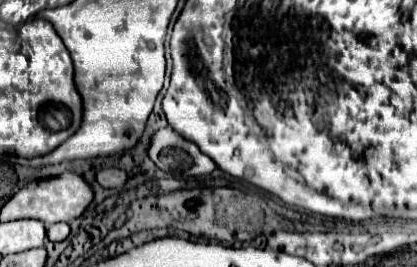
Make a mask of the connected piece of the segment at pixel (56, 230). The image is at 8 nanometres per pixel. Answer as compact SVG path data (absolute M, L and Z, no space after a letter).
M55 223L47 229L49 241L63 241L69 235L69 225L67 223Z

